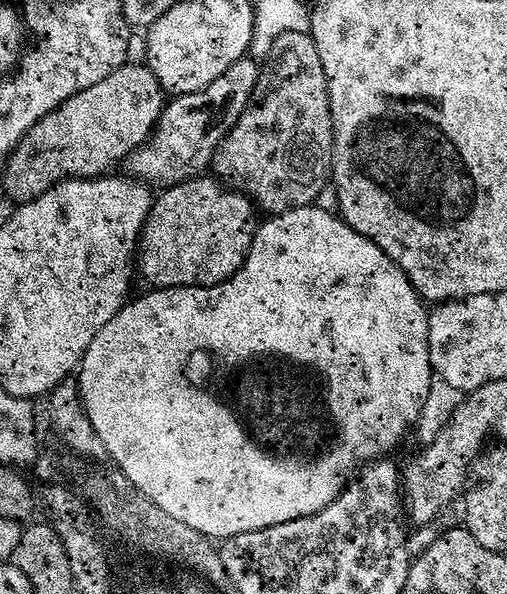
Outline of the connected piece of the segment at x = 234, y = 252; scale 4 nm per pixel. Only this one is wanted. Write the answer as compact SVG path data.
M193 176L190 181L192 225L196 229L190 229L188 222L180 221L179 188L165 189L156 202L151 202L148 218L138 236L138 252L134 257L135 268L136 265L140 268L149 286L157 289L169 289L175 285L210 287L214 278L234 277L244 266L254 236L254 206L247 196L236 191L220 191L211 176L200 176Z

